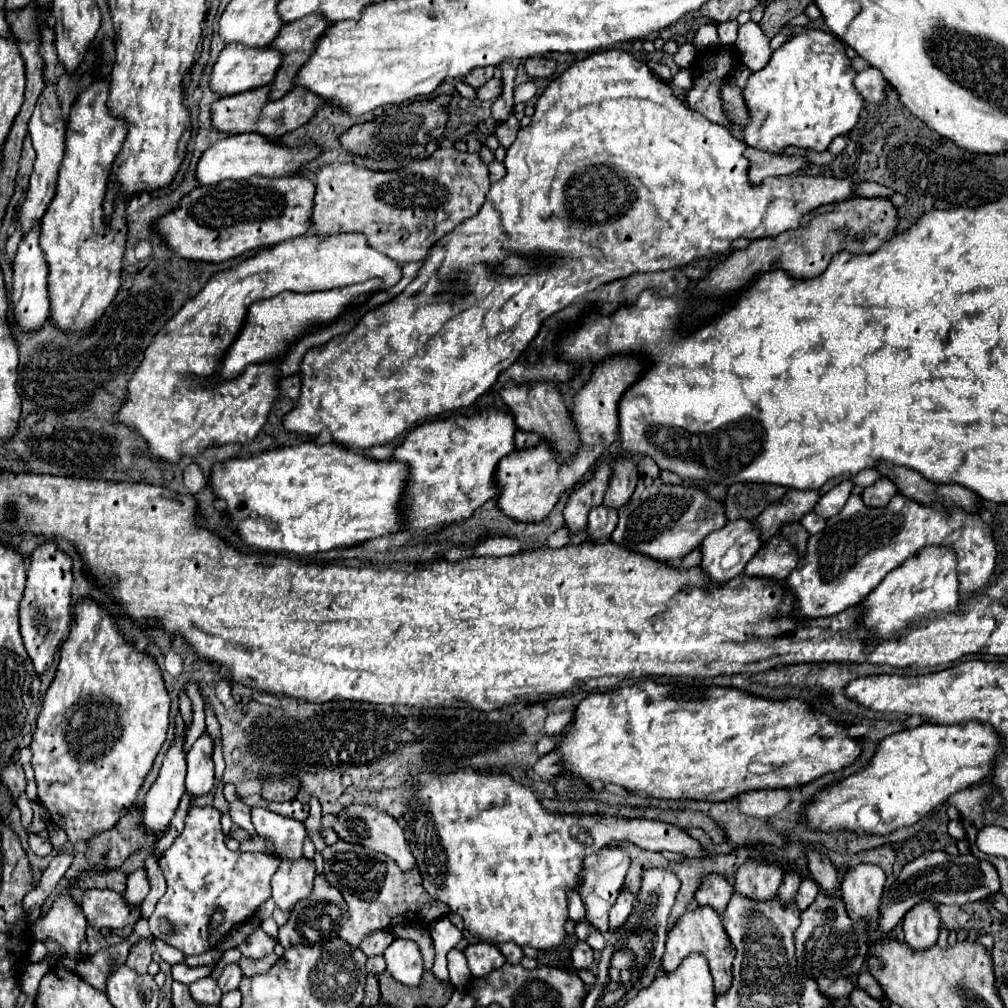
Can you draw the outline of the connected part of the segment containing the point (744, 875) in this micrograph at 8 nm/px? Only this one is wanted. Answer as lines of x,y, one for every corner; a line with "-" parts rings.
747,860
735,874
733,890
735,894
753,900
771,900
775,898
781,880
783,880
783,872
775,864
759,864

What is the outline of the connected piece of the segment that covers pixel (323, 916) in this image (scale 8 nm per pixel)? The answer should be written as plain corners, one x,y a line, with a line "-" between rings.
323,874
315,876
315,886
313,886
313,894
307,900
301,900
299,904
295,904
289,922
279,928
279,944
287,950
291,946
319,946
325,940
333,940
337,936
337,924
345,924
347,922
347,904
341,896
341,892
331,886

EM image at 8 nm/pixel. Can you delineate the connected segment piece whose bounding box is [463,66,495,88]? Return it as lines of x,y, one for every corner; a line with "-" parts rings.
487,66
487,68
475,68
475,72
469,72
463,80
465,80
469,86
479,88
479,86
483,86
483,84
493,76
493,72
495,72
495,68
491,68
491,66

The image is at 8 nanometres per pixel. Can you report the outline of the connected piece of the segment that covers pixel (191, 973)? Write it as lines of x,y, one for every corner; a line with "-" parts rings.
220,958
215,964
209,966
197,966
197,968
191,968
191,966
187,966
187,964
173,964
173,966
171,966
173,980
183,982
183,984
189,986
189,984
193,984
195,980
201,980
201,978
209,976
219,961

